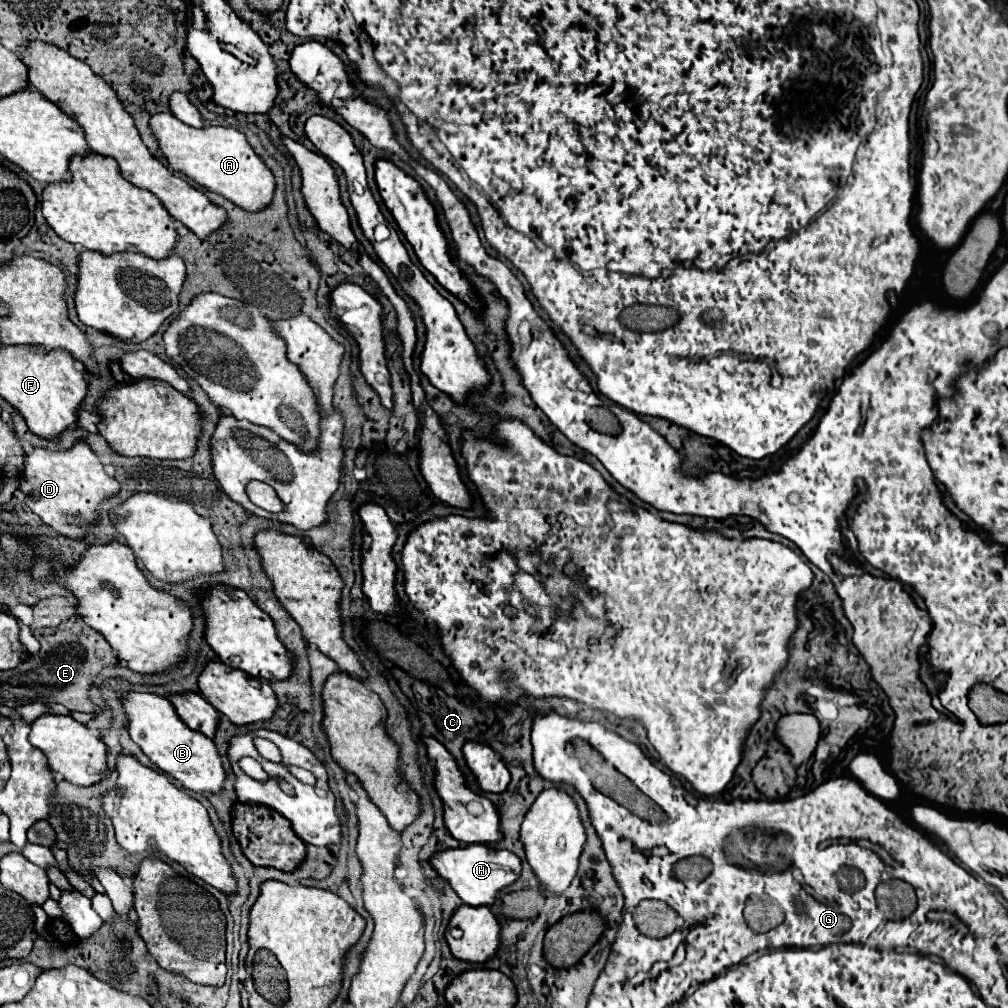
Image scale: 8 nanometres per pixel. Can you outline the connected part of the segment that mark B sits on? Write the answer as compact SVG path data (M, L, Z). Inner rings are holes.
M130 692L124 700L124 708L130 716L130 738L142 748L142 752L162 770L170 772L174 780L178 780L184 788L192 792L208 792L208 794L220 794L224 788L226 772L220 760L220 754L210 738L206 738L200 732L190 730L180 716L176 716L174 706L170 700L160 698L156 694L144 694L144 692Z

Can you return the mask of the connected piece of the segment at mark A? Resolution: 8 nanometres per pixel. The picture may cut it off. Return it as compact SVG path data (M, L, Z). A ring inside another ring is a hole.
M184 92L172 94L170 108L172 108L172 114L166 112L166 114L152 116L150 128L164 156L168 158L168 164L174 170L184 172L198 184L206 186L208 190L216 194L222 194L224 198L232 200L236 206L244 210L258 212L270 206L274 198L274 190L276 190L276 178L272 170L262 162L262 158L254 152L254 148L248 144L246 136L240 130L224 128L224 126L192 128L192 126L204 126L204 120L198 108L192 104L188 94Z

